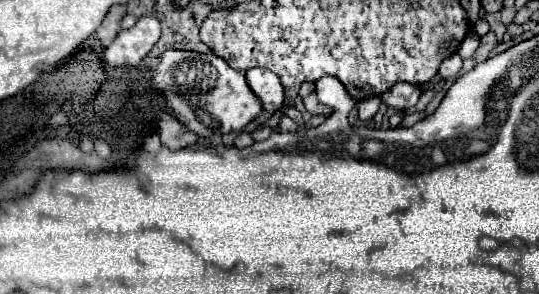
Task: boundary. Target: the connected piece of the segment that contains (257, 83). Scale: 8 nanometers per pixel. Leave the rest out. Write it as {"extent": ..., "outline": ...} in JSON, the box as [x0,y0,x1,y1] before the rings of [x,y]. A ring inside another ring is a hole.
{"extent":[245,67,283,113],"outline":[[[253,67],[251,71],[247,71],[245,77],[247,77],[251,91],[261,101],[263,111],[267,111],[267,113],[279,111],[279,107],[283,103],[283,87],[281,87],[279,77],[273,75],[271,71],[259,69],[259,67]]]}

